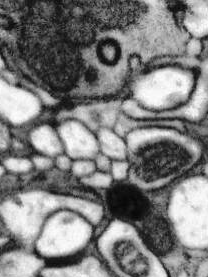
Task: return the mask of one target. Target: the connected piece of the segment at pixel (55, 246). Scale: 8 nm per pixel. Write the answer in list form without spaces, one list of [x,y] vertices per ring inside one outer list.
[[[59,210],[53,212],[35,240],[35,252],[49,260],[69,260],[81,254],[89,242],[93,242],[93,226],[75,212]]]

